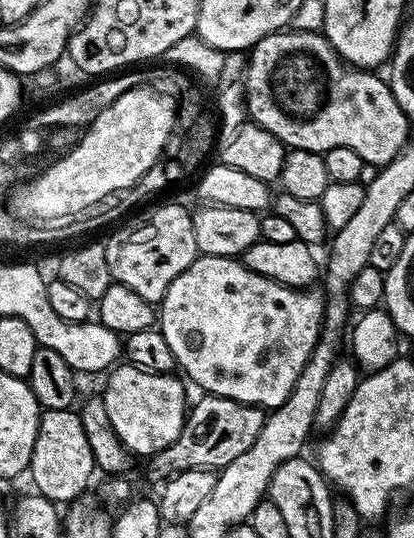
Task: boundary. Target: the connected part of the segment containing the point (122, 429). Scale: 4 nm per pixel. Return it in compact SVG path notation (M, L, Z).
M129 364L115 365L108 377L106 391L101 391L100 397L104 408L108 408L108 420L112 420L116 436L131 454L153 456L178 439L188 413L181 377L174 378L173 373L144 372Z

